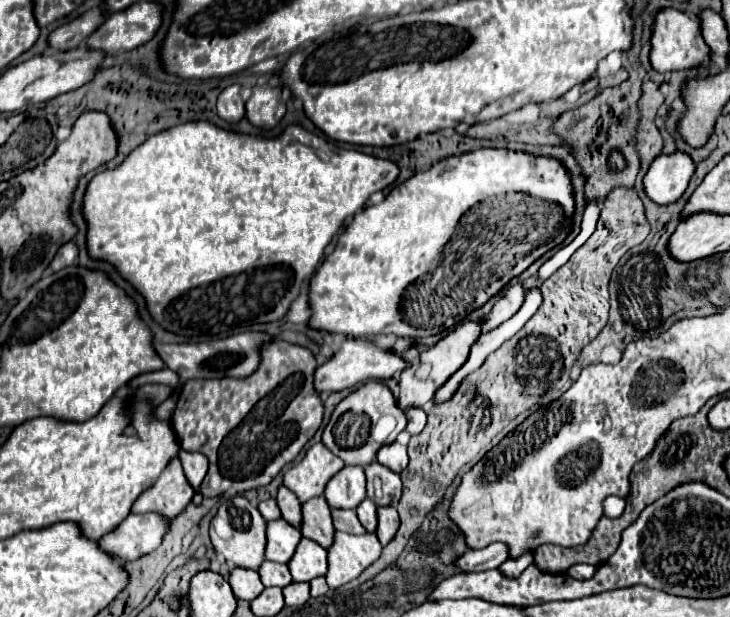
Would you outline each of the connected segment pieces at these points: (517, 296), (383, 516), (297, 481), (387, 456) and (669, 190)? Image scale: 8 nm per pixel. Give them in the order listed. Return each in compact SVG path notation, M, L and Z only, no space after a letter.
M518 282L510 286L506 294L494 304L490 314L484 316L484 332L490 332L492 328L496 328L496 324L502 324L504 320L512 318L520 310L522 302L524 302L524 290L522 290L522 284Z
M392 506L386 508L378 508L378 528L376 528L376 536L380 540L382 546L390 544L398 532L400 520L398 520L398 512Z
M320 442L306 452L302 462L284 474L284 486L290 488L304 504L316 496L322 496L328 480L342 468L344 462Z
M392 442L386 444L384 448L380 448L378 452L378 462L386 468L390 468L392 472L400 474L406 466L408 466L408 454L406 454L406 446L400 442Z
M662 154L652 162L648 174L644 176L644 190L656 204L672 204L688 188L694 170L696 164L690 154Z

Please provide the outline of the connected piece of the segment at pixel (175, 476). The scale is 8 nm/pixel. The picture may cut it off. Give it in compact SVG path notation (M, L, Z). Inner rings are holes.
M174 458L160 474L158 482L136 500L132 512L160 512L168 518L176 518L186 508L188 500L192 500L192 496L194 490L182 474L180 460Z

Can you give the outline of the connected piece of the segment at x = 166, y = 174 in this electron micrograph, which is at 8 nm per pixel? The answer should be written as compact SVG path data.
M206 120L178 124L174 128L158 132L156 136L150 136L150 140L138 146L118 168L106 170L92 178L84 198L84 216L88 220L88 252L94 258L114 264L118 272L134 284L134 288L146 298L154 320L162 328L168 328L170 332L188 338L216 338L236 328L260 322L274 322L286 316L290 304L298 298L304 284L310 282L312 274L316 274L316 268L324 262L324 250L340 230L340 226L346 222L346 218L354 216L356 210L362 210L374 192L394 184L398 174L400 166L396 162L374 158L356 150L336 148L330 142L314 136L300 124L286 126L278 138L240 134L234 130L224 130Z

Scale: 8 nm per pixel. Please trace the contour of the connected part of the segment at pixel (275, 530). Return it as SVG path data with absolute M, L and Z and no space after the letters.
M272 520L268 522L268 546L266 546L266 560L288 564L288 560L294 556L296 546L302 538L300 530L290 526L286 520Z

